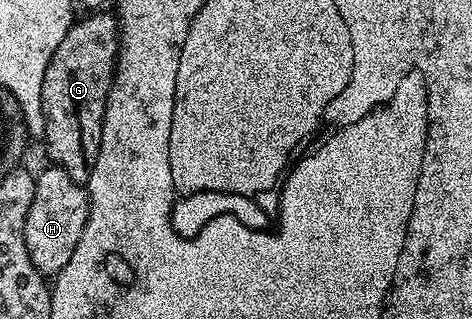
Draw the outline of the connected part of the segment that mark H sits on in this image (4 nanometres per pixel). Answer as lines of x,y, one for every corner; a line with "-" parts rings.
47,165
43,172
35,175
33,201
25,217
25,245
33,265
44,277
54,277
69,265
69,257
73,257
73,249
77,249
77,241
81,241
90,208
86,186
73,181
65,169

